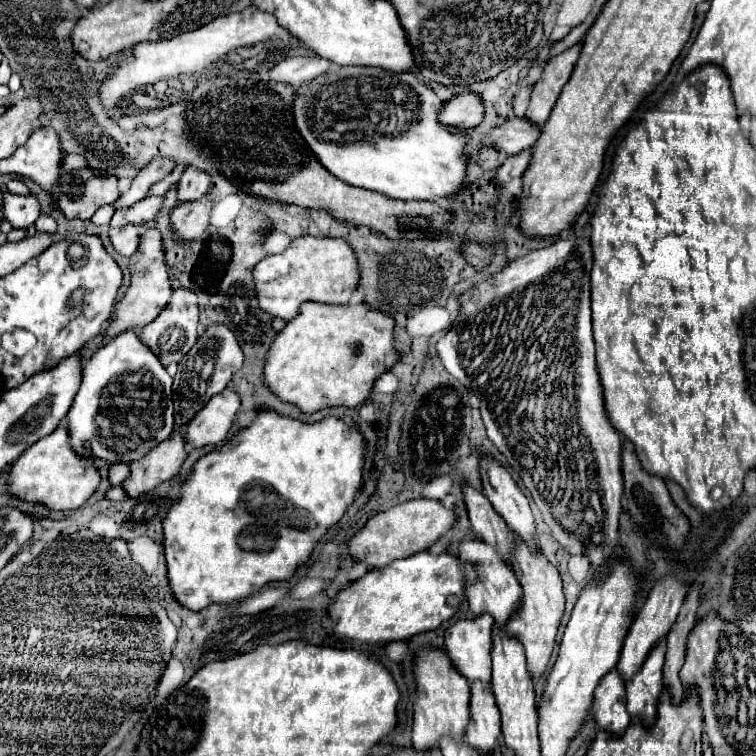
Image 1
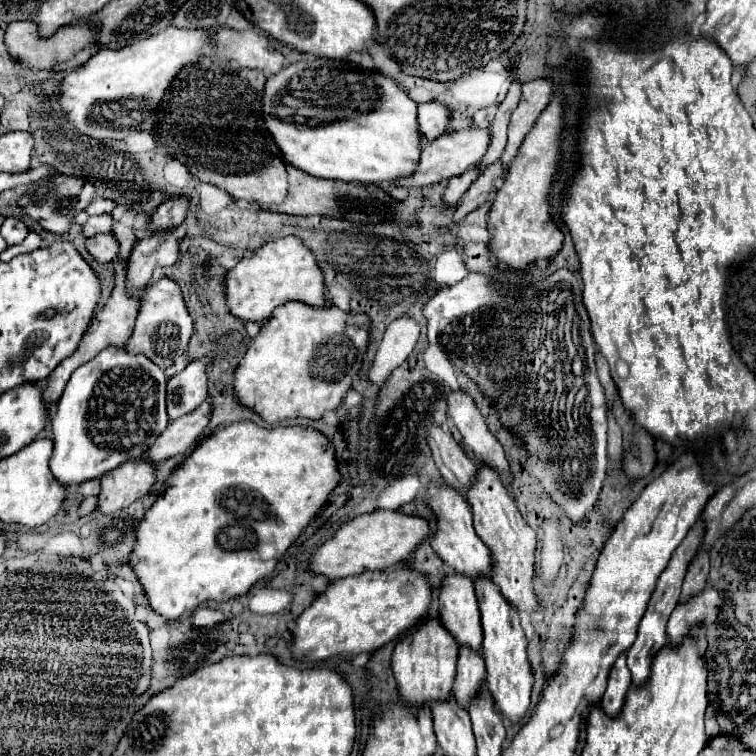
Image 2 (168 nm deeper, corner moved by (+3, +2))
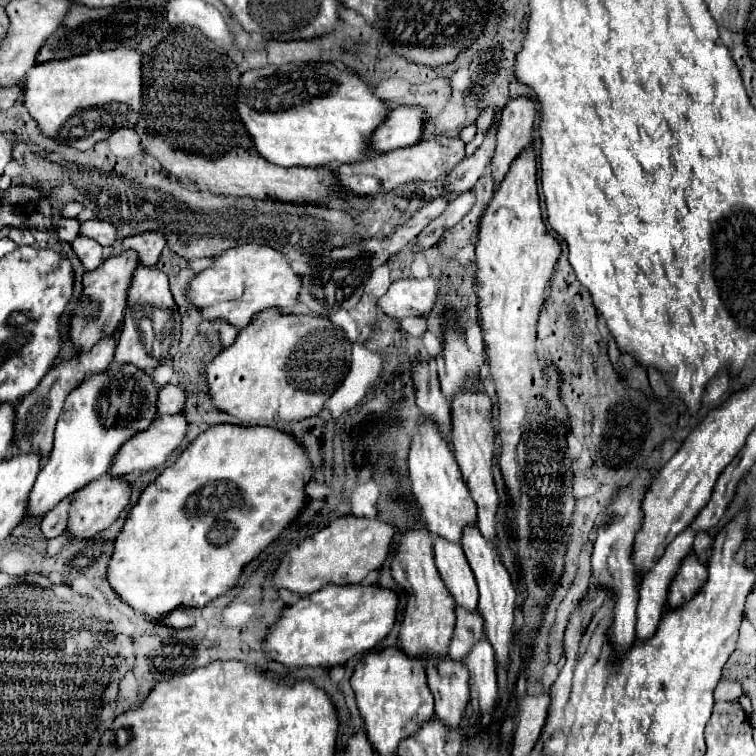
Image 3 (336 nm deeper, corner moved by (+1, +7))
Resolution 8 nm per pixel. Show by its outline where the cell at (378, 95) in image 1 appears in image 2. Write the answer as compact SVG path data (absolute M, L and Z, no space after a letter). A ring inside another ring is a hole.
M307 59L307 61L297 61L277 75L267 79L265 85L265 97L263 97L263 111L265 111L265 125L269 133L275 137L279 149L285 153L285 159L303 169L305 173L313 177L323 177L323 179L339 179L339 181L355 181L355 183L393 183L401 177L411 177L417 171L417 161L421 155L421 147L425 137L421 137L421 131L417 129L417 103L407 95L405 89L401 89L391 77L385 77L383 73L365 69L361 65L351 65L343 61L333 61L333 59Z

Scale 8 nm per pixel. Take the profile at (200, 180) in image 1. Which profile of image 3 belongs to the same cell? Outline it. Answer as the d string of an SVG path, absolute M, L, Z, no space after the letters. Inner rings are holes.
M149 232L149 234L137 234L131 238L125 238L121 242L121 252L127 250L135 250L139 254L139 262L141 266L153 266L159 260L161 250L165 248L165 238L159 236L157 232Z

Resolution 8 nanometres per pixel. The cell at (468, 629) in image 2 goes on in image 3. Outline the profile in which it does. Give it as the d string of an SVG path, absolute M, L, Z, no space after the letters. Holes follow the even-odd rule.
M435 538L435 564L445 586L451 590L455 604L467 610L475 610L479 592L461 544L451 544L449 540Z

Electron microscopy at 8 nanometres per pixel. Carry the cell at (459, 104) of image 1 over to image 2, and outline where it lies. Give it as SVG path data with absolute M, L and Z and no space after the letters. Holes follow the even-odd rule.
M439 101L421 103L417 111L417 119L419 119L419 129L425 135L425 139L433 141L447 133L447 127L451 121L451 109Z

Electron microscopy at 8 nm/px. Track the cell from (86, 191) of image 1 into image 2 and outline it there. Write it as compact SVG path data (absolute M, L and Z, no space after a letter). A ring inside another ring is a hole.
M51 175L45 177L33 185L29 185L29 195L27 195L27 211L29 215L47 231L51 233L65 233L75 215L79 211L83 211L87 205L91 205L91 201L97 195L97 185L91 179L83 179L83 177L69 177L69 175Z

